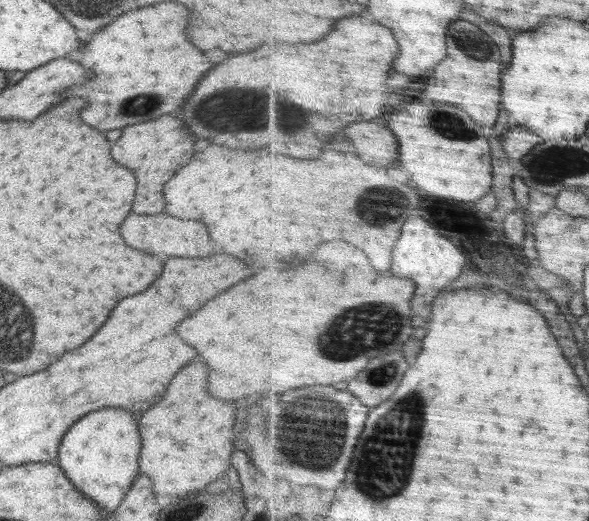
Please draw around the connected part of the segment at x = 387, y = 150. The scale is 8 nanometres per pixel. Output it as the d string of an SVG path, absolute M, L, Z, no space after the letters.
M357 122L349 128L345 128L345 135L353 140L353 145L357 148L359 156L363 158L363 162L367 164L367 148L373 148L375 146L375 154L369 154L373 156L375 160L381 160L381 162L387 162L385 166L395 166L395 162L401 158L401 144L397 140L397 136L383 124L379 122Z

